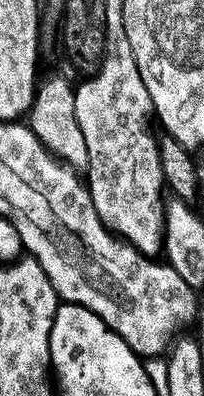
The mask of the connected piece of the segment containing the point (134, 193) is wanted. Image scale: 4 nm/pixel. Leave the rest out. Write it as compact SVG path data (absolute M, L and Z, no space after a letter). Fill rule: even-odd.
M115 32L111 38L109 35L108 46L109 49L105 51L97 67L98 75L88 79L87 82L77 83L74 92L76 124L80 124L80 132L84 132L84 144L88 144L88 160L90 161L88 189L92 204L95 205L103 225L107 226L119 239L130 243L139 253L158 256L164 250L164 208L161 204L164 179L159 169L158 142L150 136L148 126L150 118L152 120L150 97L140 80L136 60L132 56L130 45L127 44L125 37L118 32Z

